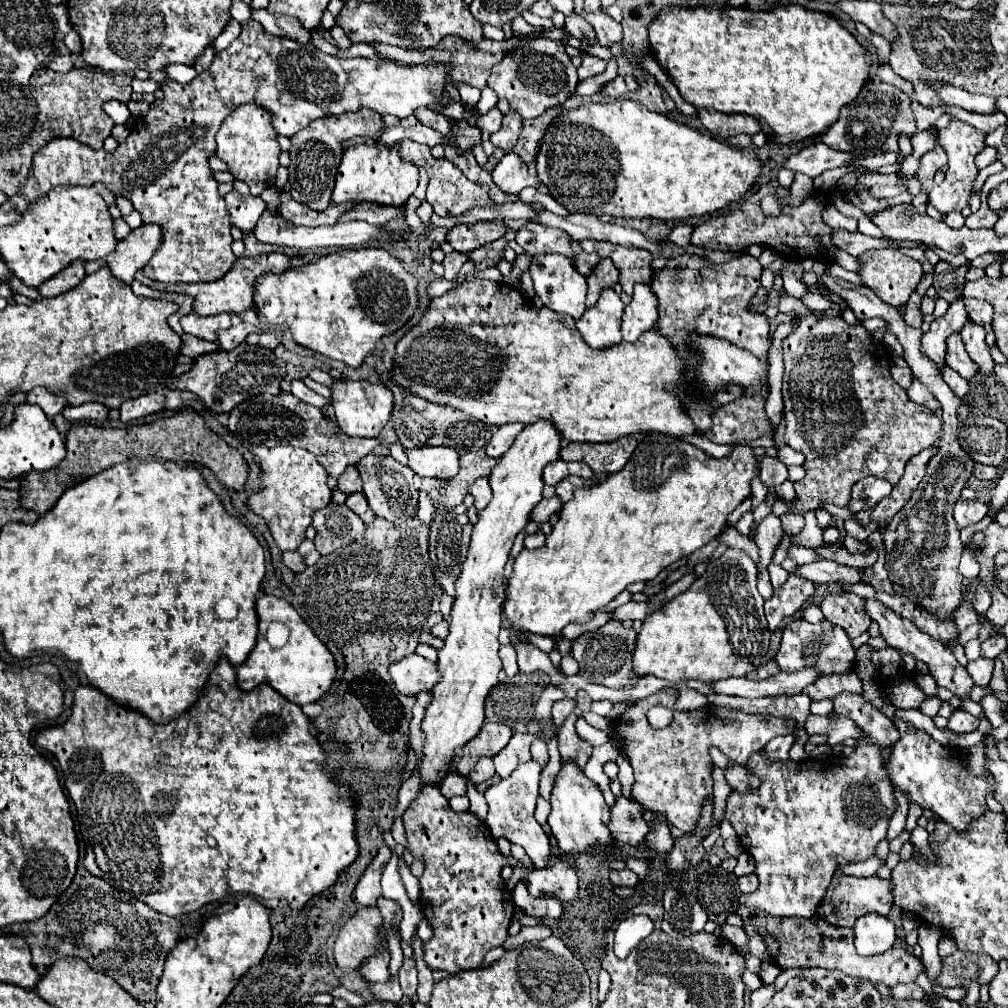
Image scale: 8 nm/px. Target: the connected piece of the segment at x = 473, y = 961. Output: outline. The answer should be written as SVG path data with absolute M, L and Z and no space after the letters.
M427 785L419 797L407 807L403 813L405 827L407 827L407 841L409 849L415 857L421 857L427 867L425 873L419 877L421 883L421 911L433 927L433 937L423 943L423 959L429 969L441 971L465 971L465 969L479 969L483 965L483 957L493 947L499 947L507 939L507 927L513 919L513 901L511 893L507 891L501 879L501 867L505 863L517 865L515 859L505 859L499 855L491 831L487 825L477 819L471 811L457 813L449 807L449 799L437 791L437 787Z

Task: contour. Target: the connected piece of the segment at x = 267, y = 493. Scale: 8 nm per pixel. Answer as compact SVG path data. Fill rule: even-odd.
M245 445L255 453L255 457L261 461L263 477L261 485L263 491L249 497L249 509L257 515L261 515L271 533L275 543L281 551L297 549L299 543L305 539L305 529L311 525L313 511L325 507L331 501L331 489L327 487L327 471L321 467L317 457L305 449L297 447L263 447L263 445Z

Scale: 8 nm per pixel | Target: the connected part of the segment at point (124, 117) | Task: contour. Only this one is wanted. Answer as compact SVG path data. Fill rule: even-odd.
M111 101L111 103L105 103L105 113L115 121L115 123L127 123L131 119L131 113L127 109L125 103L117 103L117 101Z

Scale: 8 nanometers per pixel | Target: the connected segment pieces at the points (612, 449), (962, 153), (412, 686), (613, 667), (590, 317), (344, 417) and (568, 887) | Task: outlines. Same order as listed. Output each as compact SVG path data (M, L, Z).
M635 437L619 443L567 443L559 457L565 461L585 461L595 473L617 473L625 467L635 447Z
M951 119L951 123L939 131L939 145L945 149L949 163L947 163L947 173L945 173L945 181L941 185L935 185L929 193L929 203L935 205L937 211L941 211L943 215L949 211L963 211L969 205L971 199L971 189L973 189L973 181L977 177L977 165L975 165L975 155L985 147L985 133L975 129L973 125L959 121L959 119Z
M411 653L403 657L401 661L393 663L389 667L389 673L391 673L395 687L403 695L417 695L421 691L429 691L433 689L433 683L437 683L439 679L437 663L427 661L425 657L417 653Z
M609 621L597 631L585 633L573 641L573 657L579 661L579 673L585 675L591 683L605 685L611 689L623 689L627 683L635 679L633 673L633 649L635 649L637 633L633 629L625 629L619 621Z
M603 289L599 301L577 319L577 329L591 347L609 347L621 341L623 301L613 289Z
M335 381L331 387L331 403L335 407L335 419L347 435L353 437L377 437L389 423L393 411L393 393L383 383L371 381Z
M555 861L553 865L535 869L527 879L527 887L531 895L551 891L557 893L561 901L569 901L577 895L577 871L567 861Z

